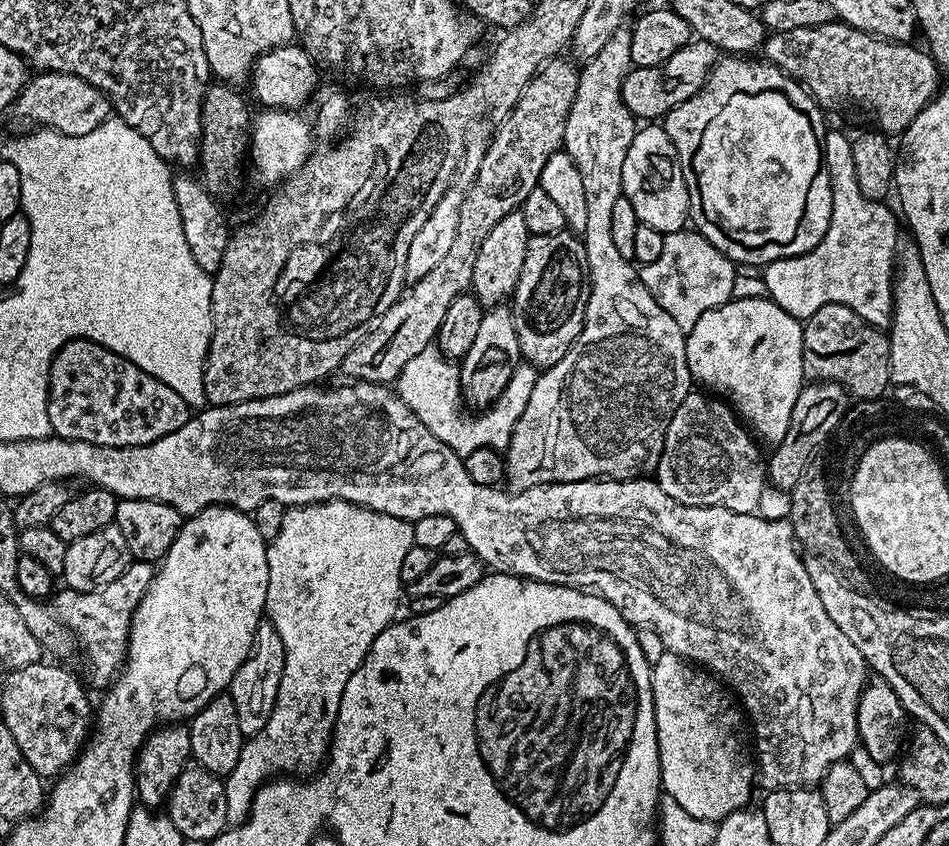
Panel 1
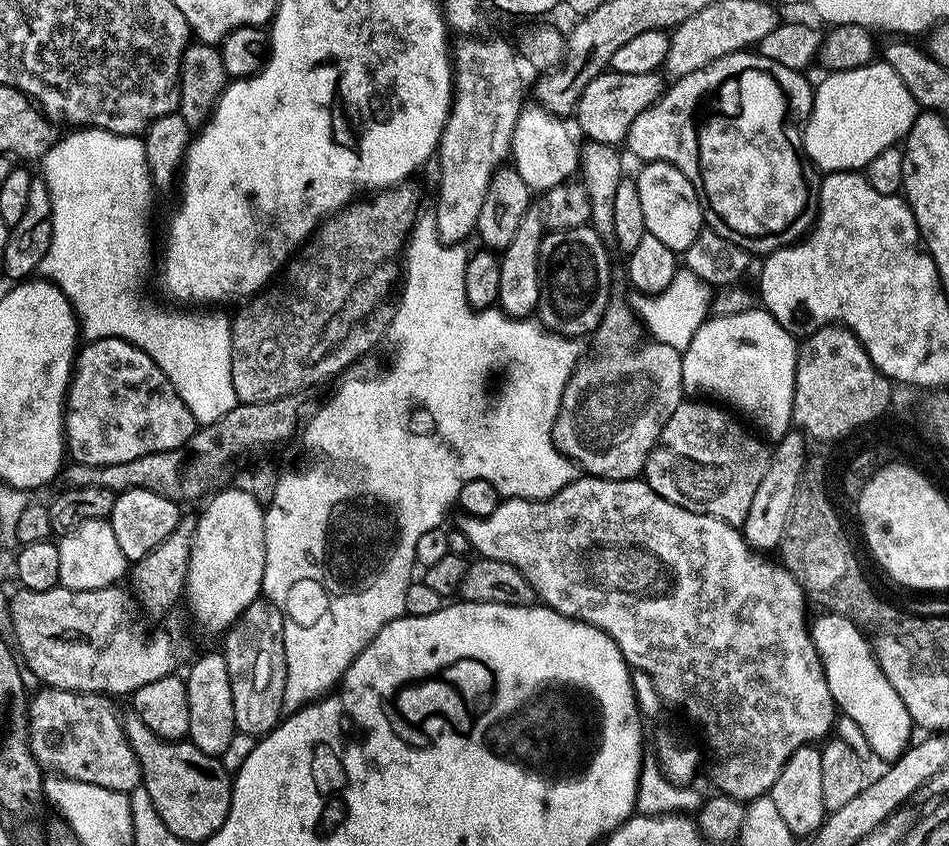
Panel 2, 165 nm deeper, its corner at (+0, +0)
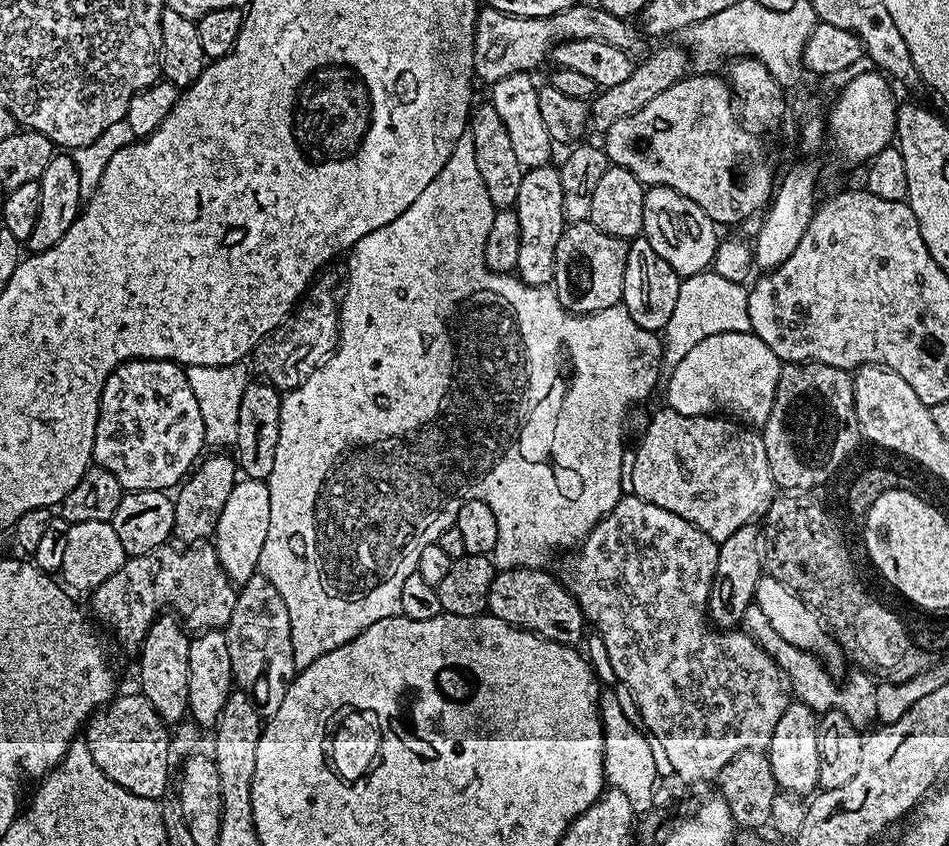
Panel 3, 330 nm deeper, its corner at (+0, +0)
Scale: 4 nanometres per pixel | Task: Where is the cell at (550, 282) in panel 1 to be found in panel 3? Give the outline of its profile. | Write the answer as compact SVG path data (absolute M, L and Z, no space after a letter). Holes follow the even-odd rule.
M587 220L577 224L569 223L564 230L562 242L558 242L556 255L556 297L568 312L578 316L591 316L624 299L624 279L626 278L626 258L628 244L610 234L602 234L598 226Z

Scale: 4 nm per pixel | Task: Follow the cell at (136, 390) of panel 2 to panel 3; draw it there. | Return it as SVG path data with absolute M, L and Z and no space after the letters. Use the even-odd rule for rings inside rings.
M129 360L102 386L92 459L118 478L125 493L175 489L191 473L205 448L202 410L198 410L194 390L190 390L187 371L173 360Z

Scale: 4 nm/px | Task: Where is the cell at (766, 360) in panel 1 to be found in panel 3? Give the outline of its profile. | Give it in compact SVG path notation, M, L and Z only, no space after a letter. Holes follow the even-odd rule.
M751 331L714 334L713 337L699 342L694 350L686 354L686 358L682 358L682 362L671 367L667 407L687 416L723 414L748 426L762 426L770 418L770 410L774 406L774 394L781 367L782 362L776 357L774 350L770 350L770 346L766 346L766 342L762 342L762 338L758 338Z

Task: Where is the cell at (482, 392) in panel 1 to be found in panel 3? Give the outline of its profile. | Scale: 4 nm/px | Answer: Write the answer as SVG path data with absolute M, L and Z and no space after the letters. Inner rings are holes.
M551 163L538 168L529 168L518 189L514 210L518 214L522 243L518 250L518 266L515 275L529 289L547 288L556 278L556 255L558 242L562 242L566 219L562 196L562 178L559 167Z

